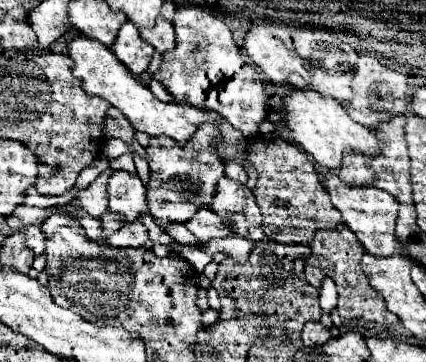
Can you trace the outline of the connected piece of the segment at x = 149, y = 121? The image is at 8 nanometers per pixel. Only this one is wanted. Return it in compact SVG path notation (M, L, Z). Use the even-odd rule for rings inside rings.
M78 35L72 41L68 41L68 51L66 55L74 61L72 67L72 75L80 81L82 89L88 95L98 95L102 99L106 99L110 105L114 105L116 109L120 109L120 113L130 121L130 125L136 131L144 131L152 137L158 135L168 135L174 141L182 143L188 141L194 133L194 129L198 129L198 125L202 121L214 121L218 125L220 115L214 111L200 111L196 107L190 107L186 103L162 103L160 99L156 99L148 87L144 87L116 57L114 53L110 53L108 47L104 47L98 41L90 41L86 35Z

